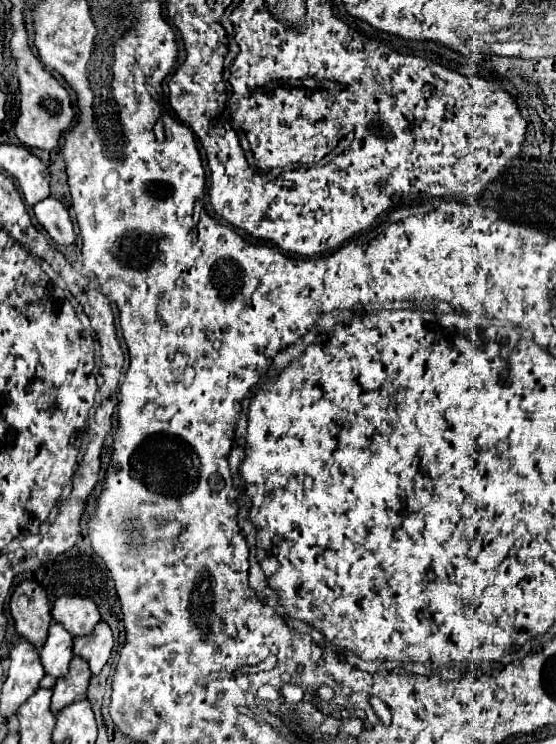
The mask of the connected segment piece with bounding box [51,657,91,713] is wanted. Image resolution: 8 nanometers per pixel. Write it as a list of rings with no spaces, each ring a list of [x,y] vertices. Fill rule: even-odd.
[[[73,657],[69,673],[61,679],[57,679],[53,687],[53,699],[51,699],[51,711],[59,713],[63,707],[77,701],[81,695],[85,695],[87,685],[91,679],[89,665],[81,657]]]

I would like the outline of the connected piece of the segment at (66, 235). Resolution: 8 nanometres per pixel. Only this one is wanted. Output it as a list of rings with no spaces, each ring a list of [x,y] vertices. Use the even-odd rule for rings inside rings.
[[[47,197],[45,201],[39,201],[35,207],[35,217],[39,225],[51,235],[51,239],[59,245],[73,245],[75,243],[75,233],[73,233],[73,223],[69,219],[67,209],[63,203],[59,203],[53,197]]]

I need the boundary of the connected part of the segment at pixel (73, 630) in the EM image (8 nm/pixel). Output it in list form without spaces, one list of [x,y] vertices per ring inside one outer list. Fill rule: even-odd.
[[[63,595],[55,601],[53,619],[59,621],[73,637],[89,635],[93,627],[101,621],[97,605],[89,597],[71,597]]]

